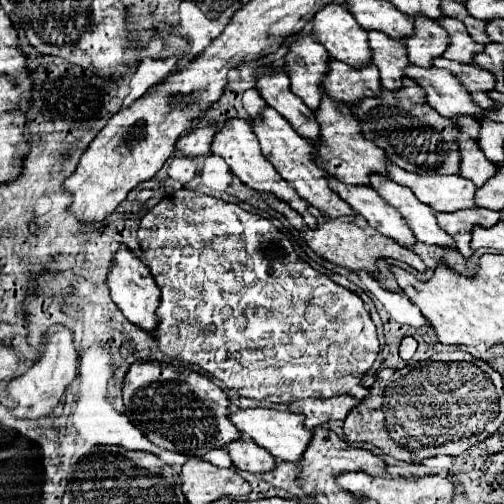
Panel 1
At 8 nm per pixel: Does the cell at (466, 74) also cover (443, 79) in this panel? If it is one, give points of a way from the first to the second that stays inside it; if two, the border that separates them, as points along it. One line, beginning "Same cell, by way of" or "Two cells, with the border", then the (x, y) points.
Two cells, with the border (433, 66), (449, 69), (454, 74), (454, 77), (464, 86), (464, 89), (468, 91), (476, 105), (483, 108)

